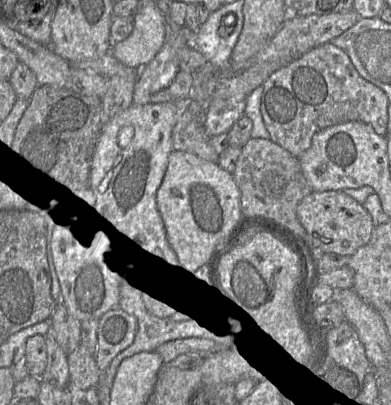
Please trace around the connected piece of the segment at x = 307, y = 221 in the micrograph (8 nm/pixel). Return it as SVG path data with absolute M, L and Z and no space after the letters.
M343 191L311 192L299 202L296 213L301 225L311 236L313 247L323 253L352 256L370 241L375 228L364 206Z

